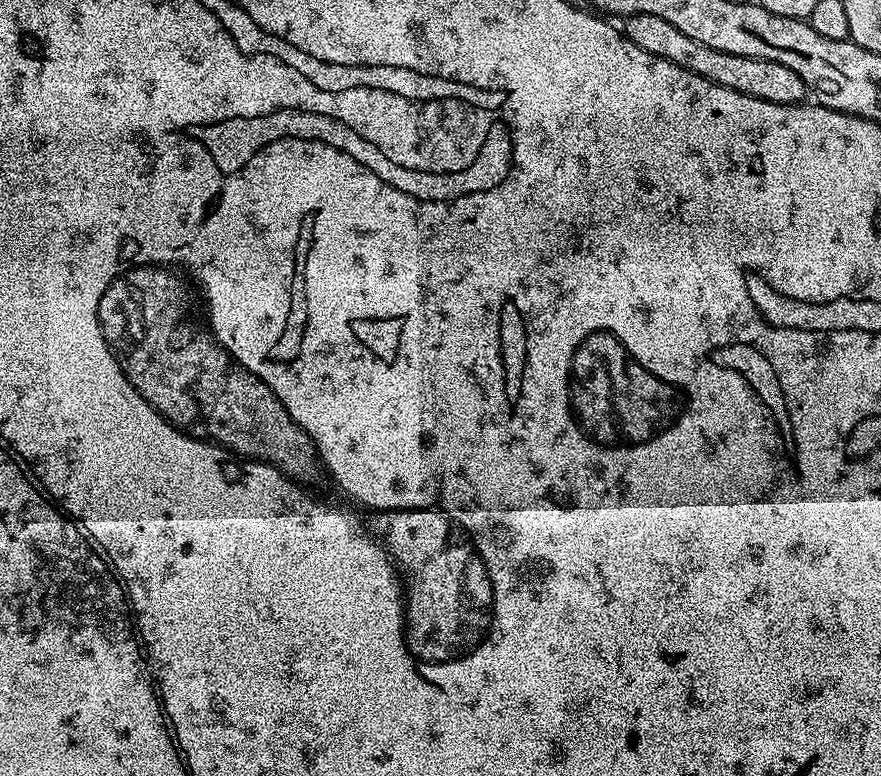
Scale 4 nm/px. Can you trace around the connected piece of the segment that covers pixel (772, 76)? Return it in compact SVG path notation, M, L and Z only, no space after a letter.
M634 14L623 21L622 31L634 46L642 46L646 54L654 54L658 58L666 58L718 86L726 86L730 90L738 90L747 96L762 98L766 102L779 104L798 104L809 95L810 89L786 66L778 62L770 62L762 58L750 58L738 54L726 54L722 50L714 50L710 46L702 46L702 42L694 42L694 38L686 38L678 26L666 22L666 18L658 18L650 14Z

